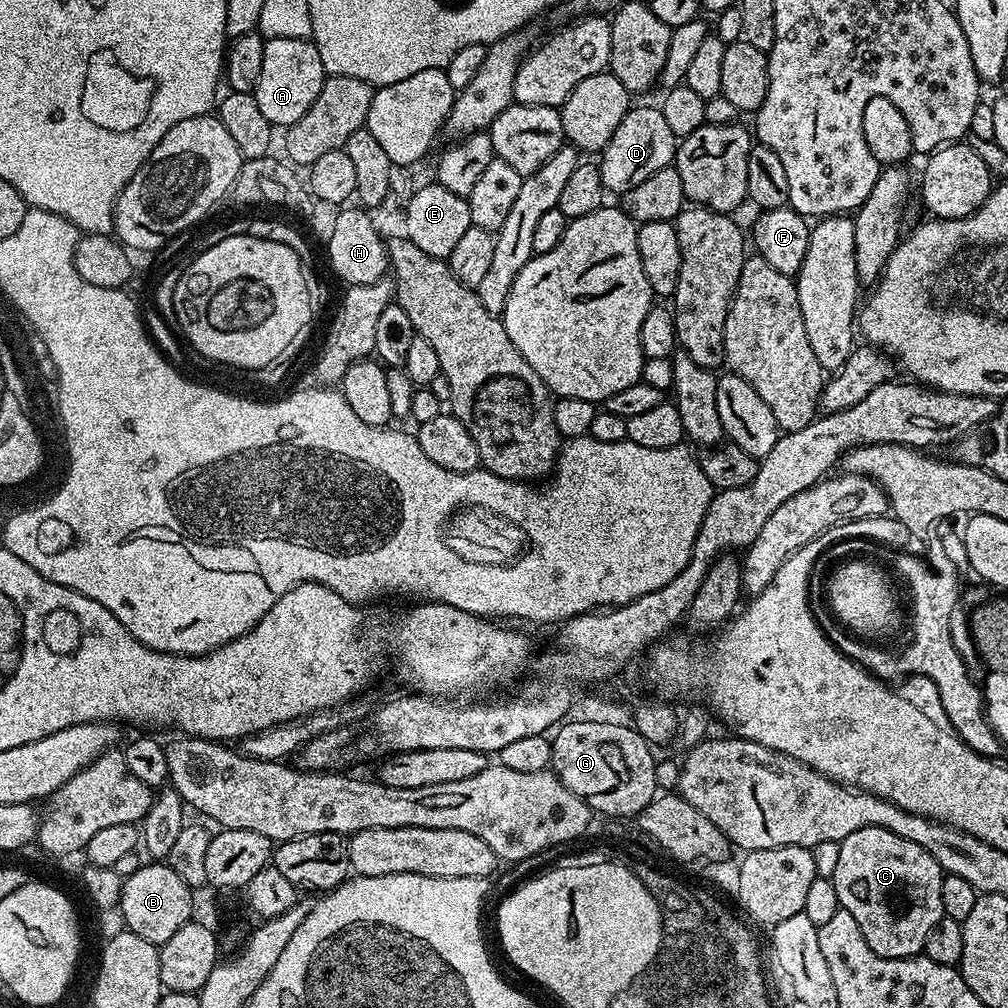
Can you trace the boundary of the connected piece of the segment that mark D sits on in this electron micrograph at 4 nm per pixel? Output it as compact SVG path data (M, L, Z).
M629 107L626 118L622 118L618 130L614 130L614 138L599 153L598 167L602 174L602 182L609 193L626 194L638 186L638 182L646 182L650 174L669 167L675 161L678 138L666 126L666 118L662 118L659 107Z

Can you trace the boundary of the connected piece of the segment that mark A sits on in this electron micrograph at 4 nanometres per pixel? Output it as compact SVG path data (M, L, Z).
M311 39L265 40L262 50L262 74L258 74L254 95L262 114L273 126L287 126L298 122L298 118L302 118L302 114L306 114L306 110L314 106L314 98L322 94L325 79L322 58Z

